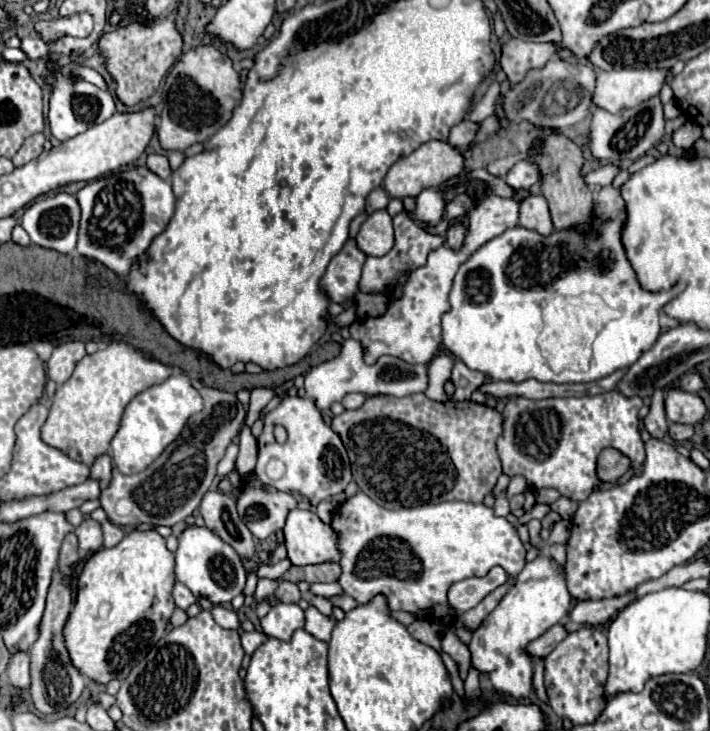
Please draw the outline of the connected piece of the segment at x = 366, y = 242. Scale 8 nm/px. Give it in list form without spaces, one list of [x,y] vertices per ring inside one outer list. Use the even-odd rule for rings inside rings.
[[[378,210],[370,214],[364,224],[360,226],[360,232],[356,236],[358,248],[366,256],[384,256],[394,246],[394,228],[392,228],[392,216],[386,210]]]

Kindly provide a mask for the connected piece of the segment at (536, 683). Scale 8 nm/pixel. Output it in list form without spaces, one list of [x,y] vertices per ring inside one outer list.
[[[544,659],[534,660],[533,687],[539,700],[548,703],[548,696],[544,686]]]

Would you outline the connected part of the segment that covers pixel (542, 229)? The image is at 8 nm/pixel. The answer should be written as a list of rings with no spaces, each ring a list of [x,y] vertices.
[[[530,194],[528,198],[524,198],[520,202],[518,224],[526,226],[526,228],[532,228],[532,230],[536,230],[544,236],[554,230],[552,220],[550,220],[550,212],[548,212],[548,202],[544,200],[544,196]]]

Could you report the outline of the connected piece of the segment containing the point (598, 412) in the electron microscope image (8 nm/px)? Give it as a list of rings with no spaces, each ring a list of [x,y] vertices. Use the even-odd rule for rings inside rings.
[[[612,390],[612,392],[604,392],[600,396],[582,396],[582,398],[544,398],[544,400],[528,400],[528,398],[510,398],[506,402],[506,408],[502,412],[504,416],[504,430],[498,438],[498,456],[502,460],[502,470],[508,474],[508,476],[524,476],[528,480],[528,484],[532,488],[556,488],[562,496],[568,496],[572,500],[586,500],[592,492],[592,488],[596,484],[600,484],[598,476],[596,476],[596,458],[598,454],[604,450],[604,448],[616,448],[620,450],[622,454],[626,454],[630,460],[632,460],[632,466],[634,466],[634,472],[640,472],[642,468],[642,462],[644,462],[644,442],[640,438],[640,430],[638,430],[638,412],[642,408],[642,398],[640,396],[632,396],[632,398],[626,398],[624,394]]]

